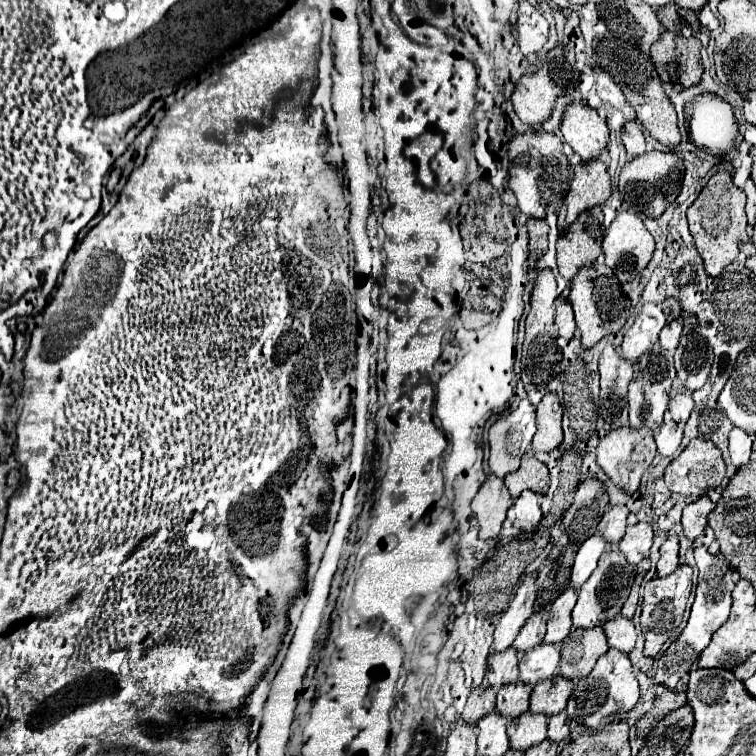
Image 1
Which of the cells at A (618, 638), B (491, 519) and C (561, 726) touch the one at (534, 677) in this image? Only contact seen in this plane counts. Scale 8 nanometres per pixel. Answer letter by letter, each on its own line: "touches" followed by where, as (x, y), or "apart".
A: apart
B: apart
C: apart

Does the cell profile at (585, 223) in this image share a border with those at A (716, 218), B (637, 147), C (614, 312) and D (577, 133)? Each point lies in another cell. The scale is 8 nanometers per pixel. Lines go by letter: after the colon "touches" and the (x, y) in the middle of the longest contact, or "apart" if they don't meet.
A: apart
B: apart
C: touches (580, 269)
D: apart

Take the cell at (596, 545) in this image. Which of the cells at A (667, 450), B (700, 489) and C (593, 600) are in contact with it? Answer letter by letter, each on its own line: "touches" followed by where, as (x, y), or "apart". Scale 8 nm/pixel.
A: apart
B: apart
C: touches (592, 571)

